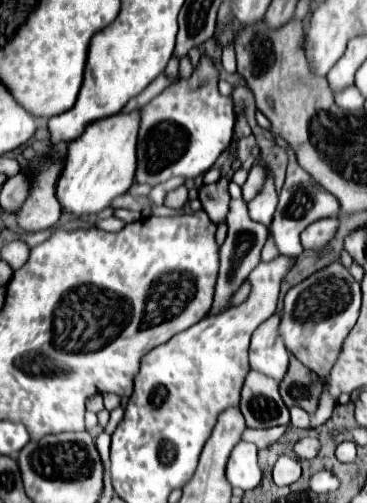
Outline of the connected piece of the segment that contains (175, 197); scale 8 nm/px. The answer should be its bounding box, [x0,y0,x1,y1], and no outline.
[165,185,187,209]

